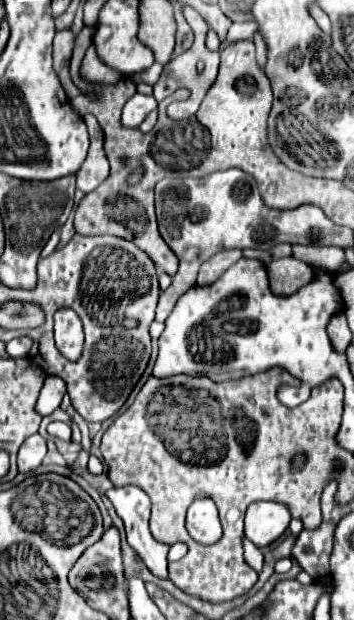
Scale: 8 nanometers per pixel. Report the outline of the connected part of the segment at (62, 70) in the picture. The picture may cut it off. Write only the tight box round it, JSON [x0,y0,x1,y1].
[53,31,79,99]

